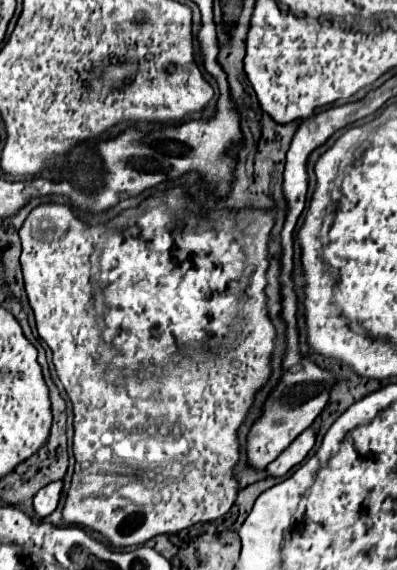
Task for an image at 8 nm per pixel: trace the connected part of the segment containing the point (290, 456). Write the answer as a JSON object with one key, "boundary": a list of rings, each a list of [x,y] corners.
{"boundary":[[[302,432],[274,462],[266,466],[268,476],[284,476],[292,466],[300,464],[314,446],[314,432]]]}

